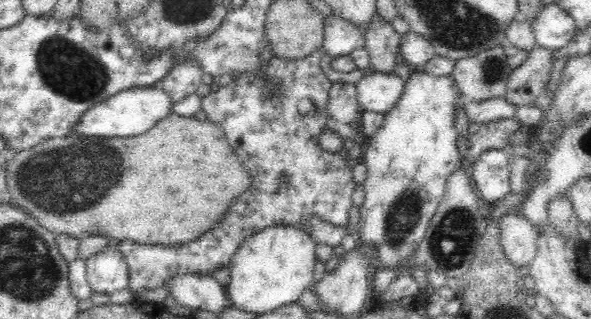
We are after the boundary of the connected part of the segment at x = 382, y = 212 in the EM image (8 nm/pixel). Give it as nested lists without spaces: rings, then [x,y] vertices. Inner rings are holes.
[[[411,69],[400,99],[384,114],[382,127],[369,137],[370,143],[363,160],[367,166],[363,182],[366,194],[360,207],[361,217],[355,237],[358,246],[376,250],[378,262],[375,264],[380,270],[398,272],[415,255],[444,196],[448,177],[464,166],[464,159],[456,146],[458,134],[455,130],[455,113],[456,108],[459,108],[458,99],[461,98],[451,74],[434,76],[423,69]]]

